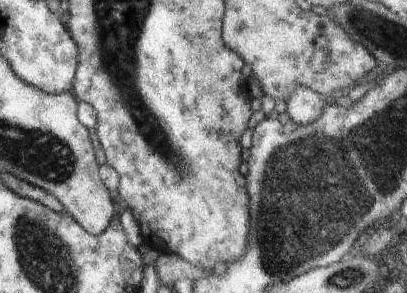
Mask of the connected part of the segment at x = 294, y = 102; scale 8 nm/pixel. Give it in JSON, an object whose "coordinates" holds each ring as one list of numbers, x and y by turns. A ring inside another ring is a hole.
{"coordinates":[[299,86,287,100,287,114,296,124,307,125,313,123,328,106,320,94,305,86]]}

